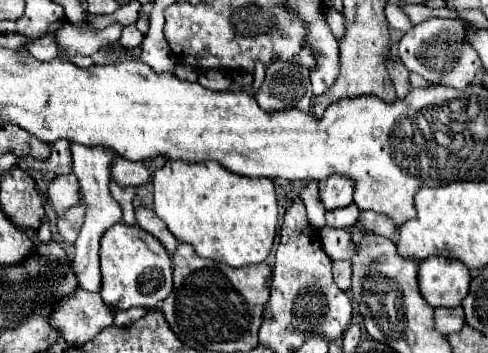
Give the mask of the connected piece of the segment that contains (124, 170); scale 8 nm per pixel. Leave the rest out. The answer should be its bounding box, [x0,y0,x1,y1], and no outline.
[111,155,165,187]

